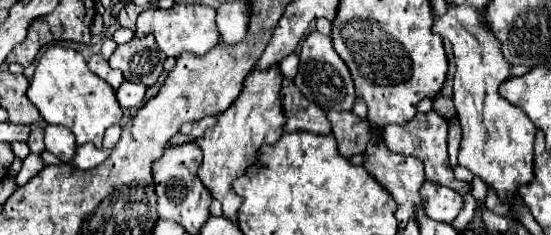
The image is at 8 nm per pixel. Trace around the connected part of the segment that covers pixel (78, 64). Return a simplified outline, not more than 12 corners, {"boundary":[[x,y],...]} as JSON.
{"boundary":[[49,47],[27,97],[77,145],[101,147],[123,109],[79,51]]}

